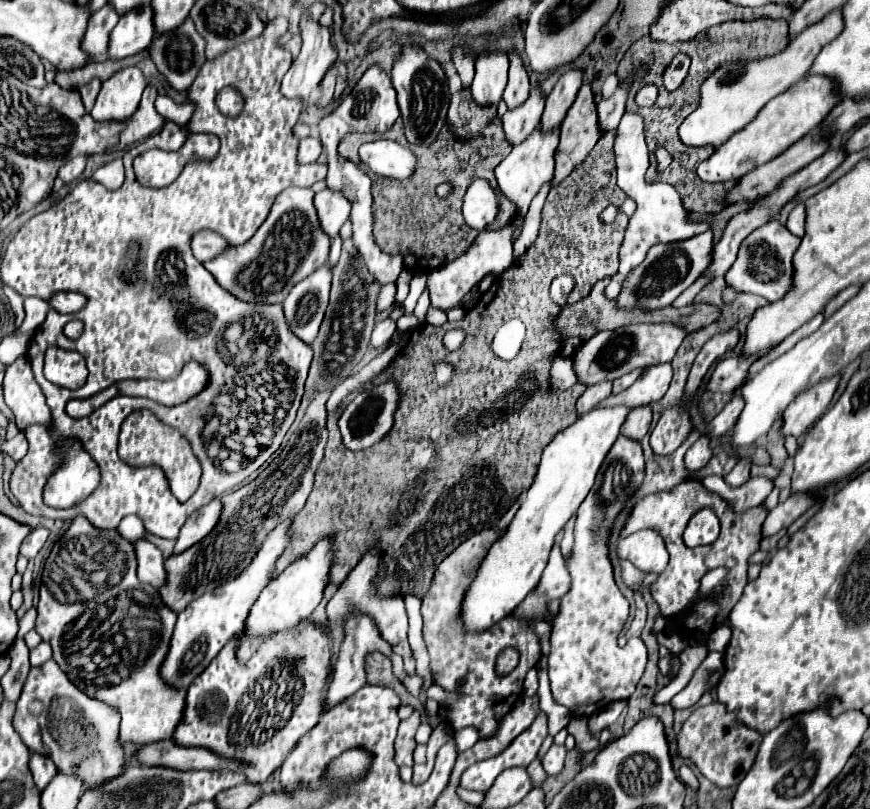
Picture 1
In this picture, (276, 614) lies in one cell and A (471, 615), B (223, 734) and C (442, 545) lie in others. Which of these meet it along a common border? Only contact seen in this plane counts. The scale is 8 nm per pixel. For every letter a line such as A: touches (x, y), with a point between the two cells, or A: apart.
A: apart
B: touches (263, 640)
C: touches (309, 550)

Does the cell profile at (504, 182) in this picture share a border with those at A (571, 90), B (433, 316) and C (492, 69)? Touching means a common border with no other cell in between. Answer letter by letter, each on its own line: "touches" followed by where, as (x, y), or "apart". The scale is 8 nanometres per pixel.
A: touches (548, 129)
B: apart
C: apart

